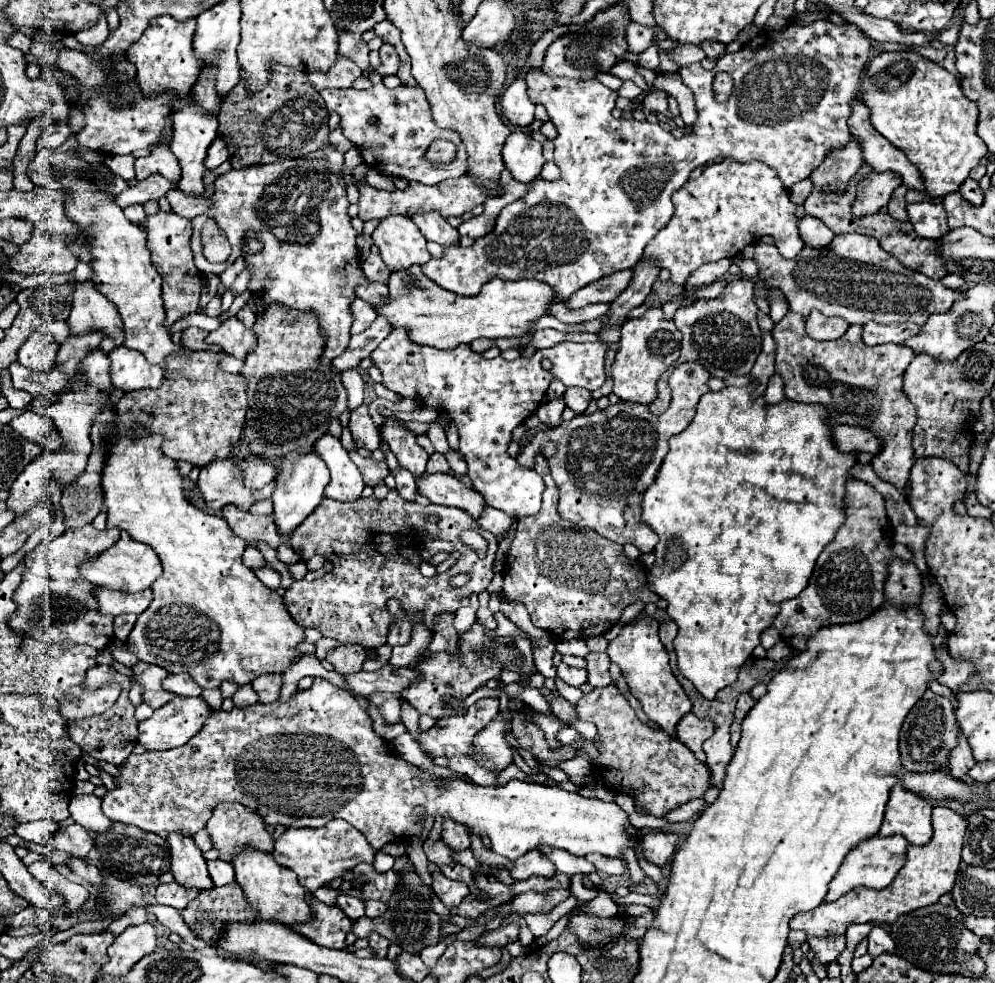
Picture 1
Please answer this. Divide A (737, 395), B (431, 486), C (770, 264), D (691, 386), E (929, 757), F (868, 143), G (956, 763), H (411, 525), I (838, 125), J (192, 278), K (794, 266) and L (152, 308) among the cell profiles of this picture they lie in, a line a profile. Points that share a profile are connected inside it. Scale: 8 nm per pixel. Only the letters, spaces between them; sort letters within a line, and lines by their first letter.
A
B
C K
D
E
F
G
H
I
J
L

